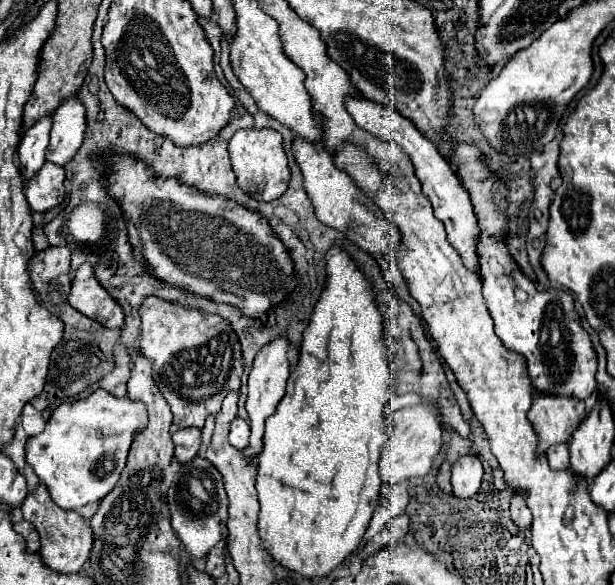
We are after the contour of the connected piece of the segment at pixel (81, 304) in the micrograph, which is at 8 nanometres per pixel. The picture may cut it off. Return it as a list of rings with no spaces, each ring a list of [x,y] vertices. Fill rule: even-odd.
[[[83,263],[75,271],[67,301],[73,309],[107,329],[123,327],[123,311],[115,301],[111,301],[111,297],[107,297],[107,293],[103,293],[103,289],[99,289],[99,281],[95,281],[89,263]]]

